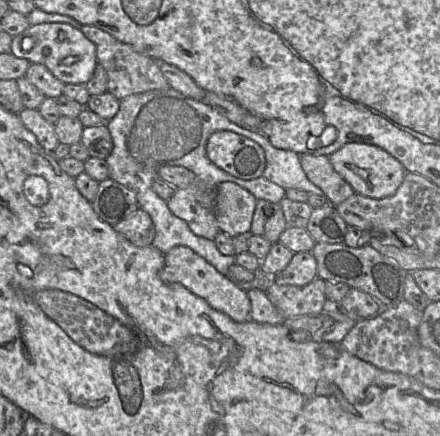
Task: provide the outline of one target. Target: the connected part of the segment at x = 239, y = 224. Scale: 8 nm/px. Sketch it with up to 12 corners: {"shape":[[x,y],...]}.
{"shape":[[217,185],[215,215],[231,238],[250,231],[257,199]]}

